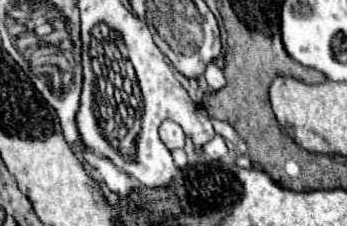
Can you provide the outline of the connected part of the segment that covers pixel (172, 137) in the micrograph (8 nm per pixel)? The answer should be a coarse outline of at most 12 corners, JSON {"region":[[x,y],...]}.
{"region":[[174,121],[160,125],[160,137],[172,151],[184,147],[184,131]]}

